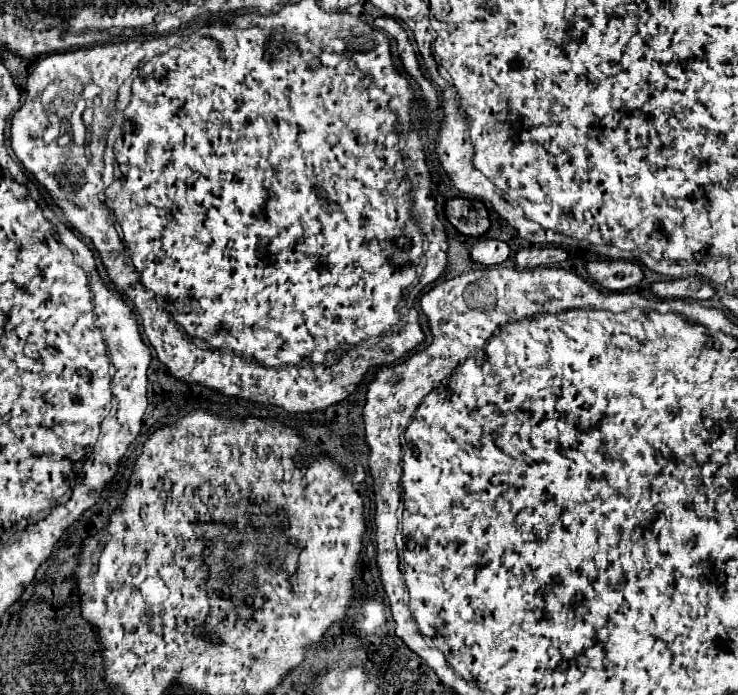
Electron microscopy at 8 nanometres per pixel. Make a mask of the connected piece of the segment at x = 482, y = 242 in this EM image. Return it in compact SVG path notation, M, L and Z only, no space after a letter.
M478 239L472 249L470 249L470 257L476 263L482 263L486 267L490 265L500 265L508 259L510 249L504 241L500 239Z

